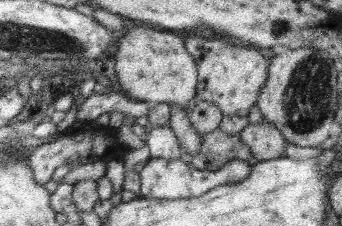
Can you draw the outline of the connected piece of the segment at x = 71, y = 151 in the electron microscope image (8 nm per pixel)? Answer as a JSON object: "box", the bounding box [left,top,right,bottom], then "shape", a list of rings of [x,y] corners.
{"box":[27,123,132,186],"shape":[[[82,123],[82,128],[74,133],[63,133],[57,140],[40,144],[27,159],[34,181],[44,186],[48,180],[52,180],[52,173],[59,165],[66,165],[69,168],[68,171],[71,171],[82,164],[96,163],[96,161],[106,163],[106,165],[114,159],[123,161],[124,155],[132,150],[118,141],[118,131],[118,129],[112,129],[109,126],[94,128],[92,123]]]}

